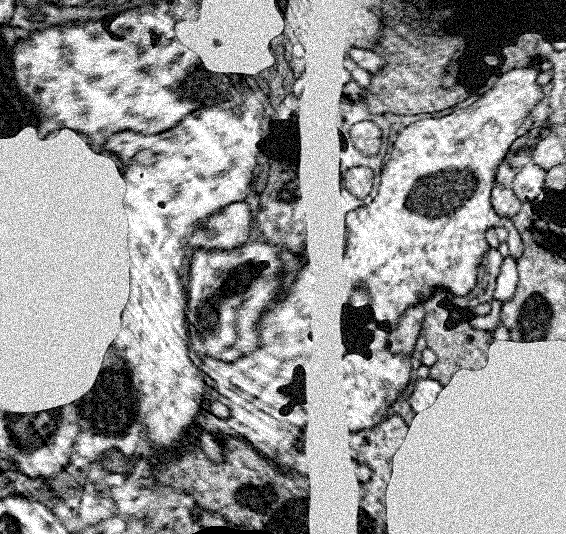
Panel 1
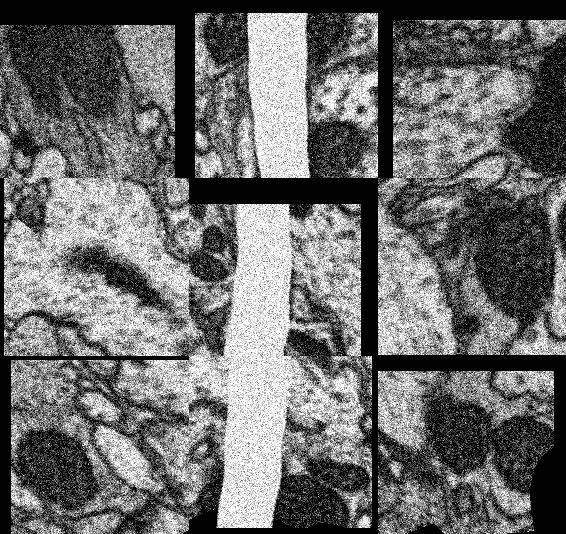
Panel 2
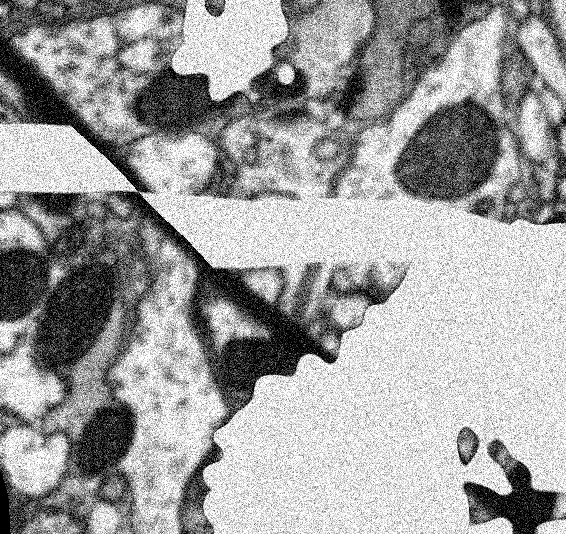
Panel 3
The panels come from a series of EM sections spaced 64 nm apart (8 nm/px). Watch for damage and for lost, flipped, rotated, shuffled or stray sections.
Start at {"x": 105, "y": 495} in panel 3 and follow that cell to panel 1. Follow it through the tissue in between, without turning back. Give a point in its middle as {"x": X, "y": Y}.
{"x": 113, "y": 461}

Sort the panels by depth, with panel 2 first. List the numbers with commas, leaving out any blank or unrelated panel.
2, 1, 3

